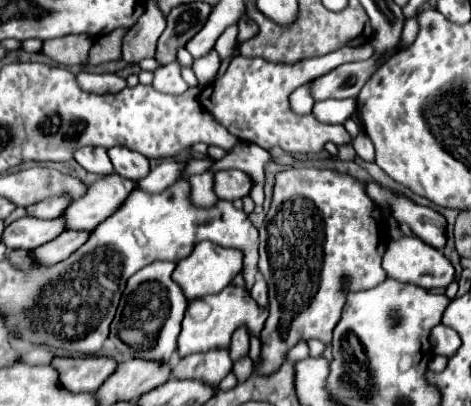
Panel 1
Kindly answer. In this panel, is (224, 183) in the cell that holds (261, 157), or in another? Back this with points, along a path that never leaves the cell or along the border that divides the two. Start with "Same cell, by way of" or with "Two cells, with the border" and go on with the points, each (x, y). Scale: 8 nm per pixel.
Two cells, with the border (214, 175), (217, 172), (226, 169), (241, 170), (241, 172), (247, 174), (248, 177), (252, 180), (252, 190), (250, 191), (249, 195)

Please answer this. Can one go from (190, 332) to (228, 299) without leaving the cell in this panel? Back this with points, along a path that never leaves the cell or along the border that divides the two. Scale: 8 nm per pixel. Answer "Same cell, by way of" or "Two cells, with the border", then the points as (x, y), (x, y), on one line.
Same cell, by way of (210, 320), (219, 312)

